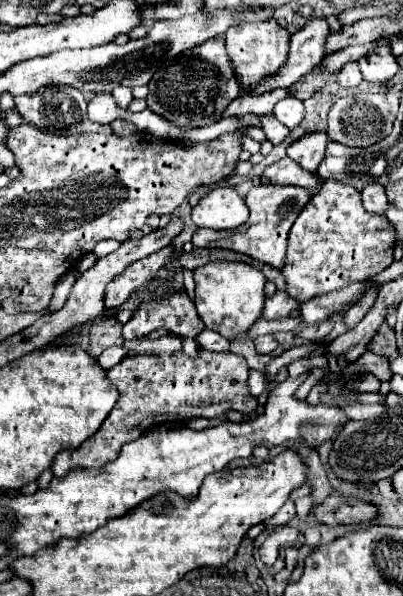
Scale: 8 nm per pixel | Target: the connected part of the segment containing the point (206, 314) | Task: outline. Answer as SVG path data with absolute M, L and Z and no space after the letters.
M215 261L195 271L195 307L207 329L221 333L229 341L243 339L251 325L261 317L265 303L267 277L253 265Z

